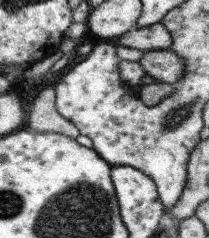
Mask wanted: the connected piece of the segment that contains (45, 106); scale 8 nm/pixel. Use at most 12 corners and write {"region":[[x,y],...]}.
{"region":[[54,88],[42,89],[27,112],[33,132],[75,138],[80,132],[54,105]]}

